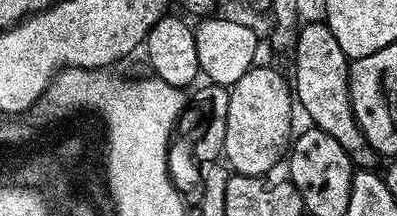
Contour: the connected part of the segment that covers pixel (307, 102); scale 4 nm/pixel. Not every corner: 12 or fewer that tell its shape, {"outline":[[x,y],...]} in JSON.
{"outline":[[327,21],[296,41],[294,98],[353,167],[378,155],[350,104],[348,68]]}

